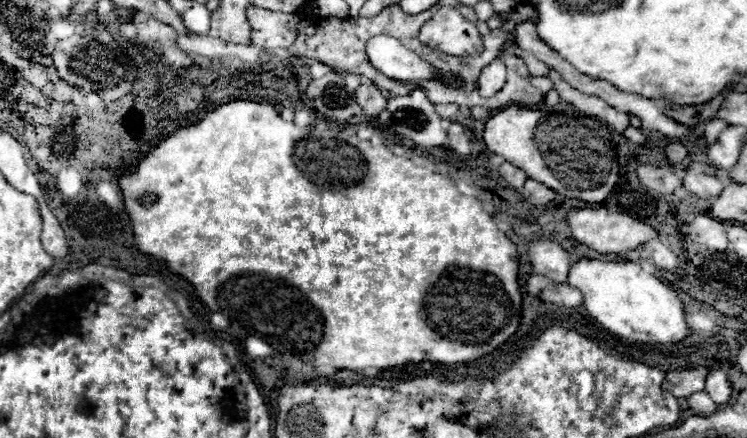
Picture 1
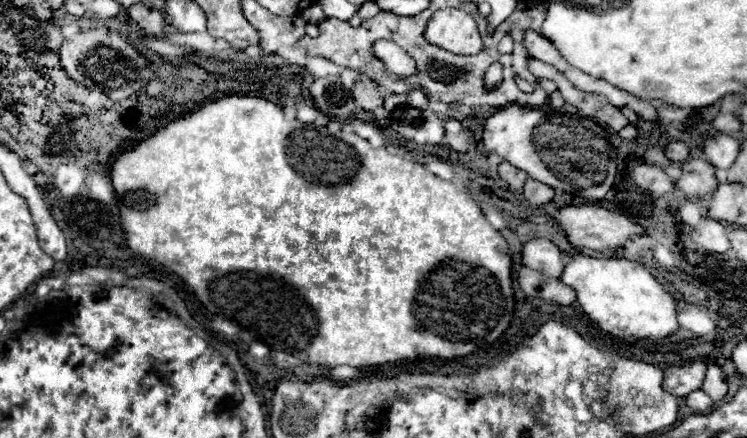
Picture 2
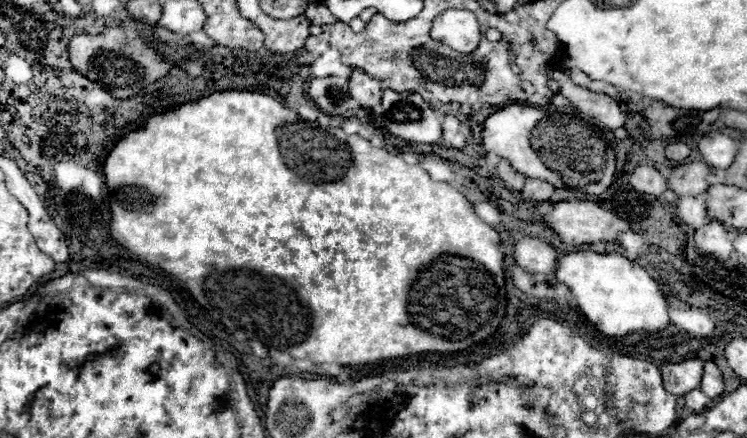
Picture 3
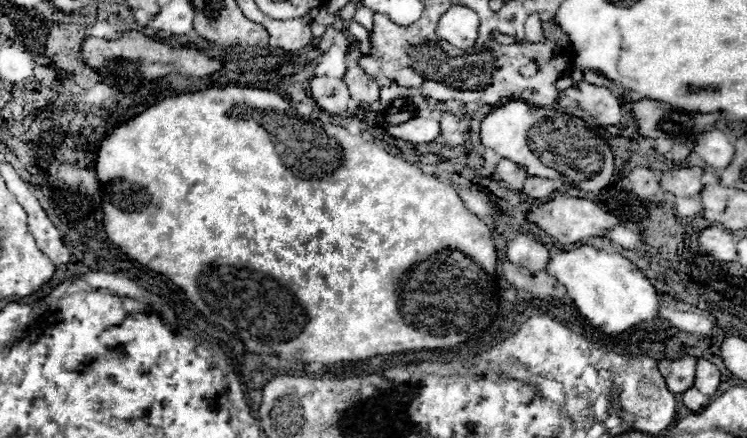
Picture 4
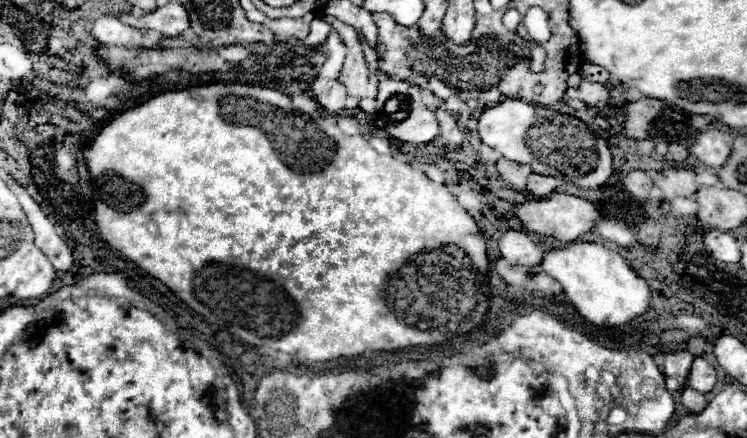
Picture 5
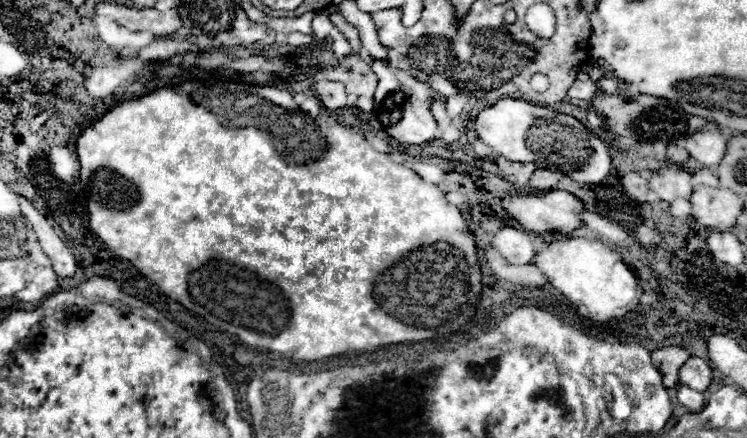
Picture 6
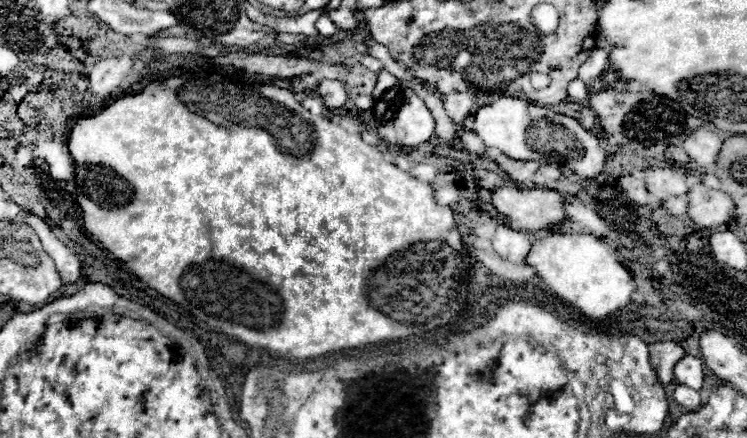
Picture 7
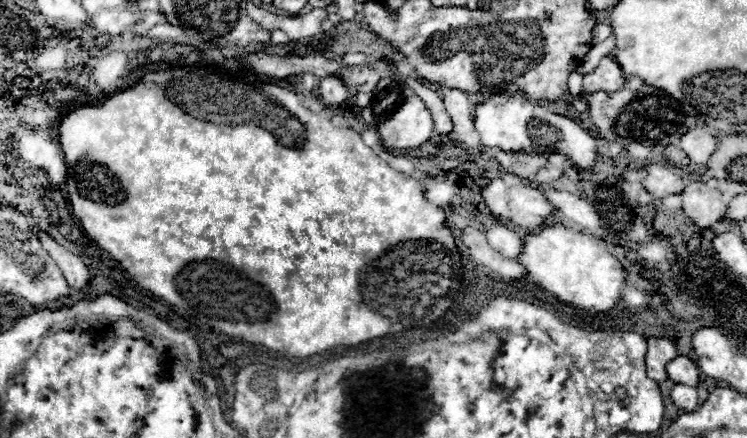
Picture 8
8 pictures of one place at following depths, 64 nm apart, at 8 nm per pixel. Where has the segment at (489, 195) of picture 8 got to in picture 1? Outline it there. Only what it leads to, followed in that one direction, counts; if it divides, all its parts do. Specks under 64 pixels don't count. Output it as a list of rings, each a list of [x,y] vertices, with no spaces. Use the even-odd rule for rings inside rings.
[[[606,208],[572,210],[566,214],[566,222],[568,222],[568,226],[572,230],[572,238],[576,242],[580,242],[580,244],[584,244],[584,246],[588,246],[600,254],[626,254],[630,250],[636,250],[642,242],[658,238],[658,232],[652,226],[648,226],[640,220],[634,220],[626,214],[606,210]]]

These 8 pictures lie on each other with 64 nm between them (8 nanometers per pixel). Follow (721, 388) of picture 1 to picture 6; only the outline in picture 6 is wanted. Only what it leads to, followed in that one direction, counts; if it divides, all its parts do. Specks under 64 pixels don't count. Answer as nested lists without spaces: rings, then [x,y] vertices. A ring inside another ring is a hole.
[[[692,356],[680,370],[680,384],[694,386],[694,390],[706,390],[712,382],[712,368],[706,360]]]

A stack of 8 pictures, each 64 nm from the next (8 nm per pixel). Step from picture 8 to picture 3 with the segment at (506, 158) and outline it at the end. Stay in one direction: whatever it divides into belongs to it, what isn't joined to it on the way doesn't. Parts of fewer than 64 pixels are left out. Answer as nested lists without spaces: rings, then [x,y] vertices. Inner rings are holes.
[[[500,160],[500,164],[498,164],[498,168],[496,168],[496,172],[498,172],[498,176],[512,188],[512,190],[522,190],[522,186],[524,186],[524,180],[526,180],[526,176],[522,174],[522,172],[518,172],[518,170],[514,170],[506,160]]]

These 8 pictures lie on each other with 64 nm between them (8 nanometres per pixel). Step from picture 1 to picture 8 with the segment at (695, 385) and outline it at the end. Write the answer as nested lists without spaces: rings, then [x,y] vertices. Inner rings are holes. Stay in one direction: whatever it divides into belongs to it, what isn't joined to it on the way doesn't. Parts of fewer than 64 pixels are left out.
[[[648,338],[648,354],[646,354],[646,366],[648,374],[656,382],[668,380],[666,364],[674,358],[678,358],[680,352],[674,344],[668,344],[666,338]]]

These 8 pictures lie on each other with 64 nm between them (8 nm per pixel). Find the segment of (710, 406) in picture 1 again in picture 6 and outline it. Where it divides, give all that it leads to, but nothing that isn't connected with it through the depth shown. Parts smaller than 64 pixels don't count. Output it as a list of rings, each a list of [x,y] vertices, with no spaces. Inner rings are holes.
[[[678,386],[678,402],[686,406],[690,412],[698,412],[704,408],[704,394],[688,386]]]

